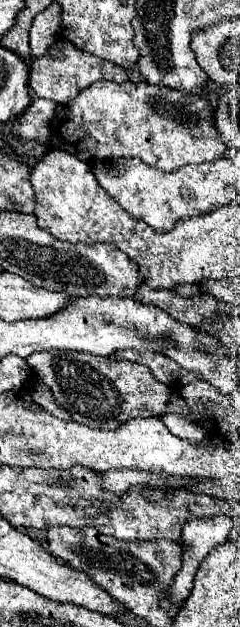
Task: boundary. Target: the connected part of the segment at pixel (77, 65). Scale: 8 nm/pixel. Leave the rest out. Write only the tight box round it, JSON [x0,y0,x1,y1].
[30,40,126,104]

